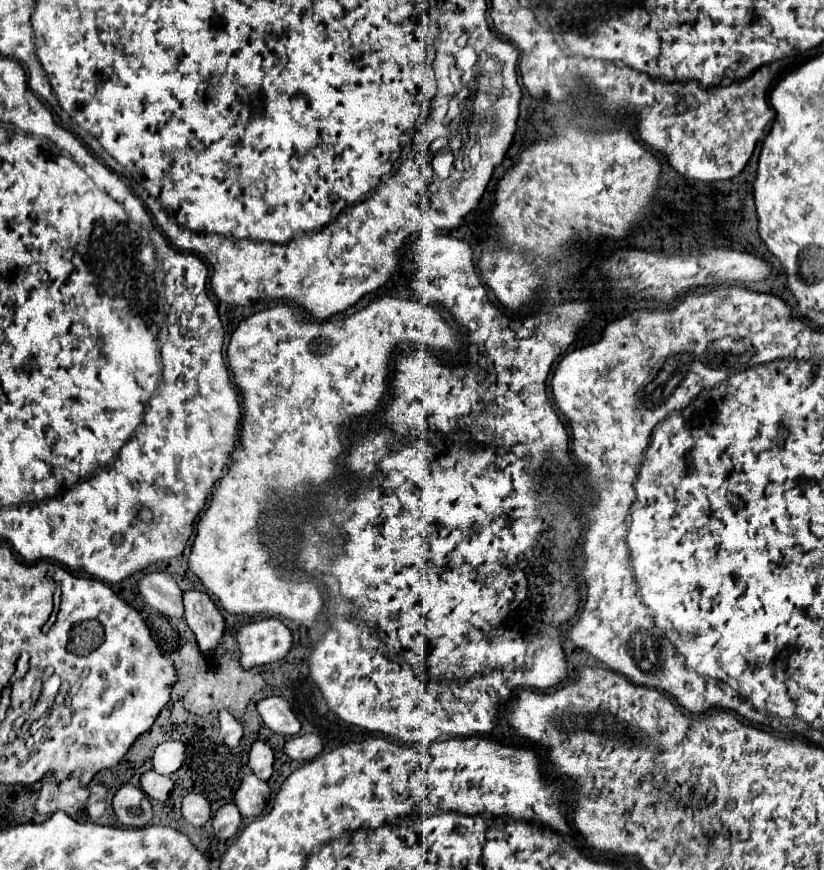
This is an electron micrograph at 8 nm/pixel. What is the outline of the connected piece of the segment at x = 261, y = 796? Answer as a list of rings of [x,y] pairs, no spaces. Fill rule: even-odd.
[[[247,775],[235,793],[235,803],[241,809],[243,817],[257,817],[267,809],[269,795],[271,795],[271,787],[267,781],[255,775]]]

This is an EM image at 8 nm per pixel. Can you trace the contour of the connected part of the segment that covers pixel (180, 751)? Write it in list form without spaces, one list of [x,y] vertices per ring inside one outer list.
[[[181,741],[161,743],[153,753],[153,769],[163,775],[175,773],[185,761],[185,745]]]

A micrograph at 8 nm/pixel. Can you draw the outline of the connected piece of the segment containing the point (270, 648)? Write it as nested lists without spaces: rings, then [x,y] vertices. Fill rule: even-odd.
[[[255,619],[237,631],[241,649],[241,665],[251,669],[255,665],[271,665],[281,661],[291,651],[291,631],[279,619]]]

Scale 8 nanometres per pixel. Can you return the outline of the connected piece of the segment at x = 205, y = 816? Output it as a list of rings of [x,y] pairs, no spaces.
[[[199,793],[185,795],[181,811],[183,811],[183,817],[187,819],[187,823],[191,823],[193,827],[203,827],[211,819],[211,805]]]

